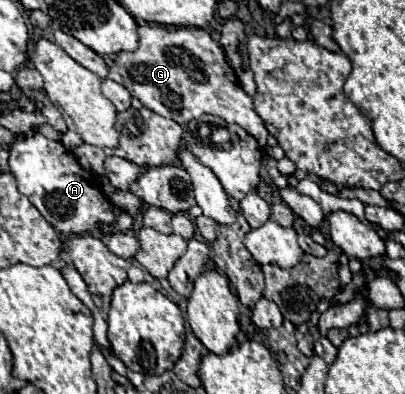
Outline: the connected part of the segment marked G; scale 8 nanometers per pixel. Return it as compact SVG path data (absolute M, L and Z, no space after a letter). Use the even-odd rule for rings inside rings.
M143 24L139 28L139 48L133 52L119 52L113 60L113 66L109 68L109 78L125 86L133 98L139 98L141 104L165 118L175 120L177 124L185 126L189 120L199 118L203 114L213 114L223 118L225 122L239 124L243 130L247 130L261 146L263 158L261 164L269 172L273 184L277 188L293 188L301 194L311 196L315 202L321 204L325 214L345 210L355 214L361 222L375 230L384 241L387 232L380 226L363 218L363 202L359 200L341 200L333 194L323 192L313 180L305 178L305 184L291 184L289 176L283 176L273 160L271 146L267 144L267 128L263 126L263 120L253 108L251 96L243 90L241 82L237 80L235 70L231 70L229 62L225 60L225 54L221 46L205 32L203 28L163 28L159 24Z

